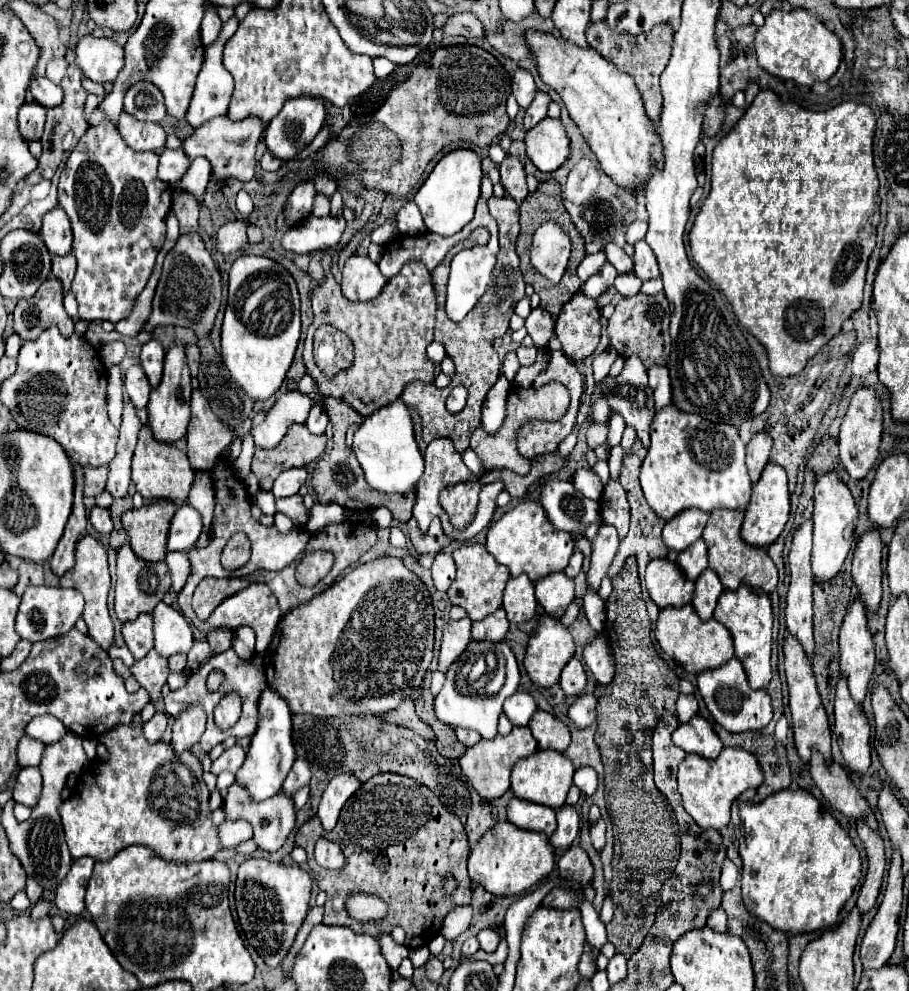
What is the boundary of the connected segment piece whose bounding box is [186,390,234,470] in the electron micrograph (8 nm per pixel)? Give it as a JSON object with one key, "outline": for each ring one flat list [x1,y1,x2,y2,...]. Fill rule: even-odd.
{"outline":[[192,392,192,420,188,426,188,458,194,470,210,470,218,456,230,446,234,430,218,420,218,416,208,408,202,392]]}

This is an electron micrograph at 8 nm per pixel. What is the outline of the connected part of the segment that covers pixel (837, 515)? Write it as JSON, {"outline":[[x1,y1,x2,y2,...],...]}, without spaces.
{"outline":[[836,470,826,472,816,482,814,494,814,552,812,552,812,570,816,580,826,582,838,574,842,568,854,540,854,528,858,522,858,508,854,496,846,482,836,474]]}

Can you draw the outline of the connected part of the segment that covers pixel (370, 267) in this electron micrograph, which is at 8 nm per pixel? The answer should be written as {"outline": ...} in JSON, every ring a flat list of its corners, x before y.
{"outline":[[352,254,342,268,342,294,354,302,366,302,380,296,388,280,368,256]]}

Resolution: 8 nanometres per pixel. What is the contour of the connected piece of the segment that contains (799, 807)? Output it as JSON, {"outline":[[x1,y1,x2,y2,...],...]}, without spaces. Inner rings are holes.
{"outline":[[778,790,772,796,768,796,766,800,758,802,758,804,742,804,740,806,740,820,742,820,742,838,740,838,740,858,744,862,742,866,742,898,744,898,744,906,748,908,748,912,752,912,752,916,758,916,760,920,768,922,772,928,778,928,782,932,794,932,794,934,804,934,804,932,814,932,820,928,830,928,838,924,838,914,844,906,844,902,852,896,858,880,860,880,860,872,862,872,862,862,860,862,860,852,854,846,854,842,850,840,848,832,838,824,838,820,832,814,824,814,820,808,820,802,808,792,808,790]]}

